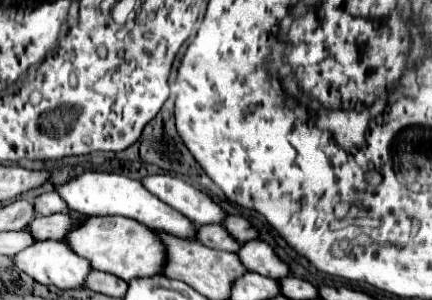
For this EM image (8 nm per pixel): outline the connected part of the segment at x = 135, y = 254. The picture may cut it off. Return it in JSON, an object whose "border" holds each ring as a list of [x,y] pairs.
{"border":[[[93,217],[87,225],[83,225],[83,229],[79,229],[79,233],[71,233],[67,243],[81,253],[81,257],[89,257],[93,269],[117,275],[123,281],[161,275],[165,267],[167,253],[157,233],[127,217]]]}

